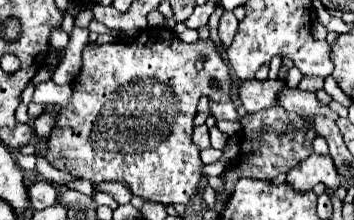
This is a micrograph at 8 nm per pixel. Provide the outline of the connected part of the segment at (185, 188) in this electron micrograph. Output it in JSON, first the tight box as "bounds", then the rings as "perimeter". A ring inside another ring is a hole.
{"bounds":[46,26,232,204],"perimeter":[[[156,26],[156,28],[146,28],[142,30],[142,34],[138,34],[134,38],[134,42],[130,44],[96,44],[96,42],[88,42],[82,50],[82,68],[80,74],[74,78],[72,82],[72,96],[68,100],[66,106],[62,106],[56,114],[56,122],[54,128],[48,136],[48,144],[46,144],[46,160],[62,170],[72,174],[74,178],[86,178],[92,184],[104,182],[104,180],[116,180],[116,182],[124,182],[132,194],[142,196],[146,200],[152,202],[160,202],[160,204],[190,204],[196,196],[196,190],[200,186],[202,180],[202,160],[198,156],[198,148],[192,142],[193,122],[197,115],[198,98],[200,96],[208,96],[208,100],[216,100],[216,102],[230,102],[230,90],[232,90],[232,82],[230,82],[230,72],[228,66],[224,64],[224,60],[218,56],[216,46],[212,44],[212,40],[206,42],[192,42],[186,44],[182,42],[172,30],[164,28],[164,26]],[[202,60],[204,62],[204,70],[196,70],[194,62]],[[94,144],[108,144],[110,150],[102,150],[102,148],[94,148]]]}

